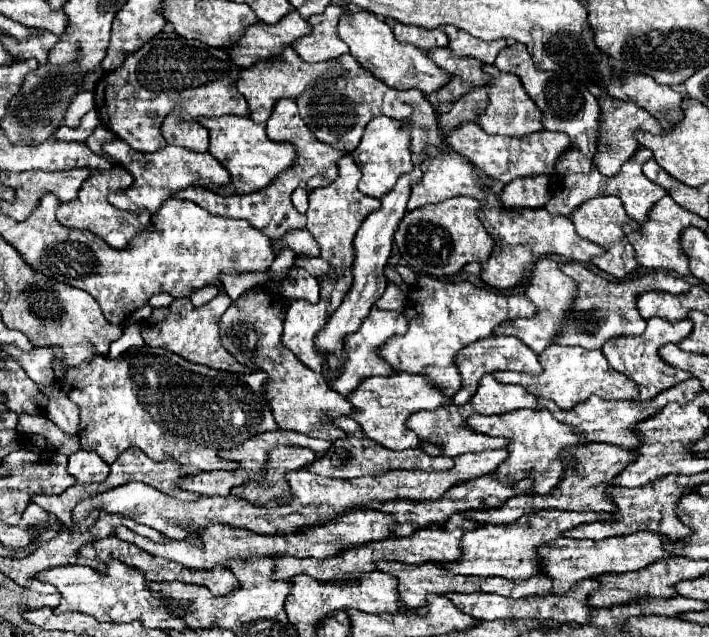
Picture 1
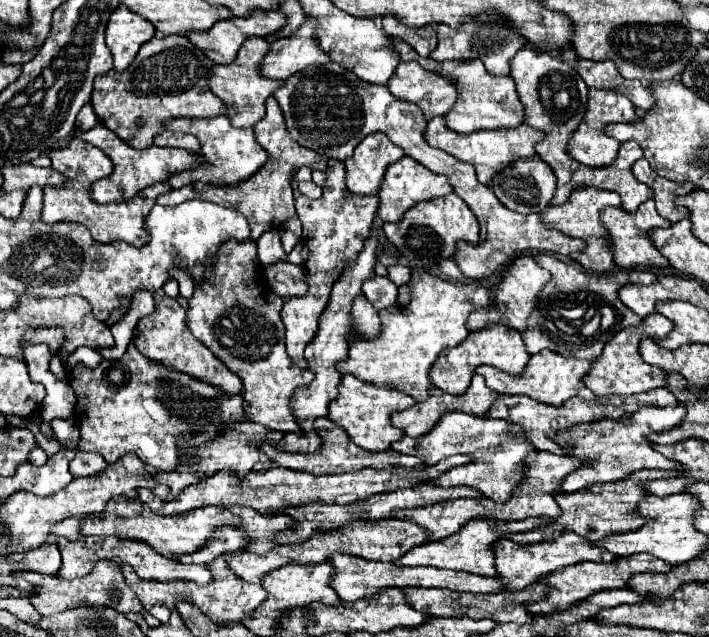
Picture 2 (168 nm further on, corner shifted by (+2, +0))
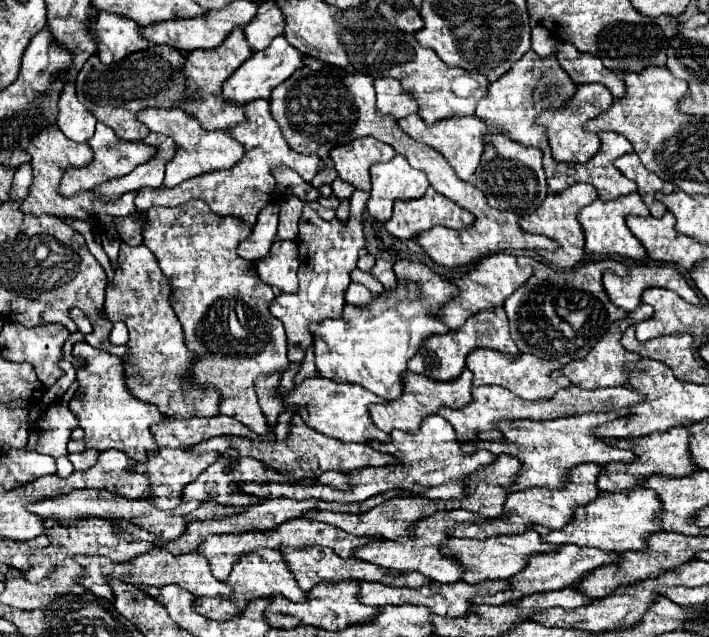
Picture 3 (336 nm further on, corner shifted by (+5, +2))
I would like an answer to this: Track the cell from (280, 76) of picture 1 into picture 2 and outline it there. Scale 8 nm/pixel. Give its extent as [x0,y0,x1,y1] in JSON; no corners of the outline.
[210,39,282,127]

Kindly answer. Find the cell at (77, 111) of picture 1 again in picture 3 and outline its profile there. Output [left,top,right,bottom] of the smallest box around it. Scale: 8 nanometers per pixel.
[59,123,155,197]

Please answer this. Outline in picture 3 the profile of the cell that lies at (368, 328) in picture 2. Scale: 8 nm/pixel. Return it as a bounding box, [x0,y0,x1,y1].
[345,283,373,307]

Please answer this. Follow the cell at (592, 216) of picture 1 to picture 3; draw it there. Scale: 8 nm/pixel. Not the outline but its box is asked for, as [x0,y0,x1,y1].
[521,183,599,269]

